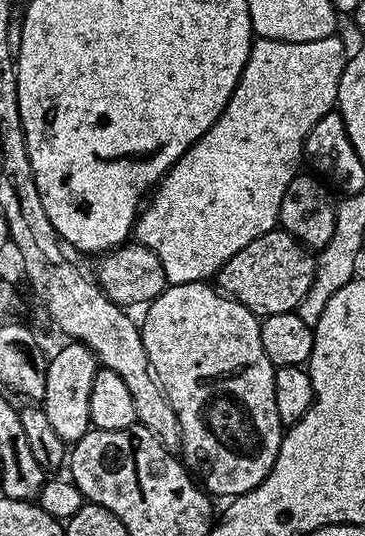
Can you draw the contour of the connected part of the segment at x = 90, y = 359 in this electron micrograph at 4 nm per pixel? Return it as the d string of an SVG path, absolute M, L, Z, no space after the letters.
M68 341L55 356L49 358L47 370L47 387L41 405L47 412L47 418L55 427L55 432L66 444L83 440L91 429L90 396L91 386L99 369L99 363L89 348L81 342Z

